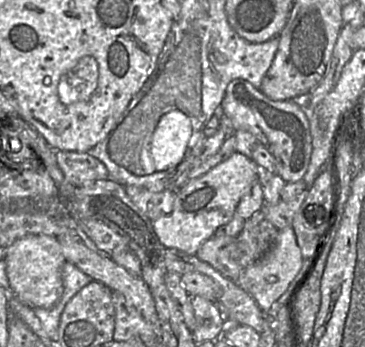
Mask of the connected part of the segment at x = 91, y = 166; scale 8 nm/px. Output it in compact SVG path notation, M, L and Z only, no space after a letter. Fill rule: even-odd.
M57 151L56 159L65 180L74 187L109 178L106 166L90 153Z

